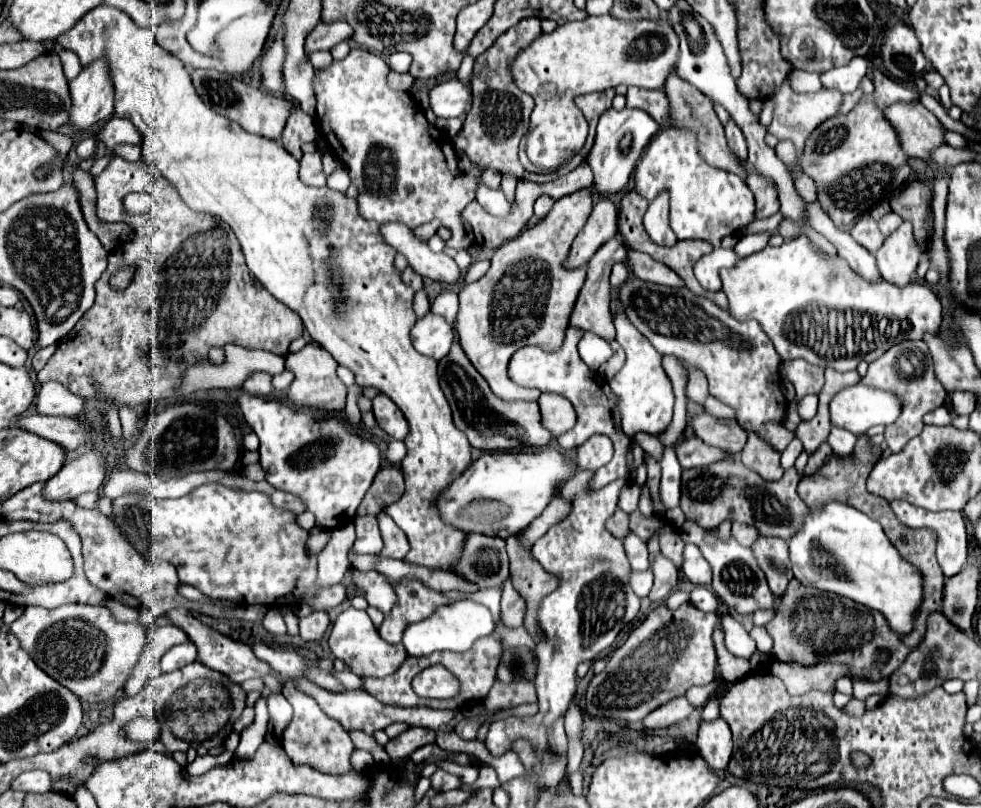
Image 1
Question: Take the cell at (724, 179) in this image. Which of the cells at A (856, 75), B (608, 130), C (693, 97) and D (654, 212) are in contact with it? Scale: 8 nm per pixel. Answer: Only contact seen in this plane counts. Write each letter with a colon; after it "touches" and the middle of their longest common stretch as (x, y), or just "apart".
A: apart
B: touches (642, 154)
C: touches (701, 156)
D: touches (669, 211)

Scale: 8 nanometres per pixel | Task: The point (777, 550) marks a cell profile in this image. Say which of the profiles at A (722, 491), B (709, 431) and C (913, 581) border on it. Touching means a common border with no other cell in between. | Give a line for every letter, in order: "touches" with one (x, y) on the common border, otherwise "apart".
A: touches (773, 536)
B: apart
C: touches (789, 559)

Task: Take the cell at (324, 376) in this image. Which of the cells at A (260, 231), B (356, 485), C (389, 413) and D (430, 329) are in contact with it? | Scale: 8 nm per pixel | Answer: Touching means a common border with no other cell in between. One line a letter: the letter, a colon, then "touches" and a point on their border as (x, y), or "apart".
A: touches (328, 352)
B: touches (311, 409)
C: apart
D: apart

